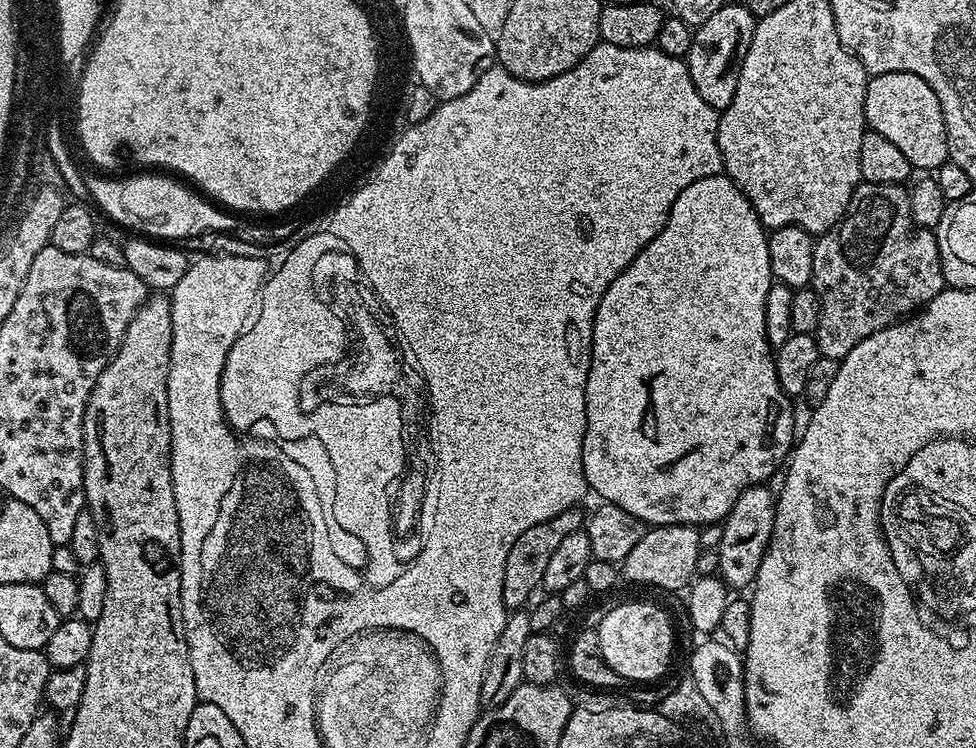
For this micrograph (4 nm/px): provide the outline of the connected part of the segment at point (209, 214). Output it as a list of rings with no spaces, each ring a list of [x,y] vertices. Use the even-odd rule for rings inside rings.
[[[90,172],[84,174],[89,199],[96,202],[99,208],[112,220],[128,228],[132,228],[138,234],[156,239],[171,240],[170,238],[190,238],[204,231],[226,231],[234,229],[238,222],[235,215],[229,211],[220,209],[213,201],[207,200],[201,193],[190,188],[190,191],[182,184],[166,177],[166,174],[138,174],[126,178],[110,178],[108,176],[94,176]]]

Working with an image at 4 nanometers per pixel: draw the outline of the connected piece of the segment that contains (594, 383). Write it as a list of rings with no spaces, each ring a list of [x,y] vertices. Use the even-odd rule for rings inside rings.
[[[726,174],[707,176],[690,182],[678,194],[668,215],[666,226],[645,248],[610,282],[606,294],[598,302],[592,323],[592,361],[584,387],[586,398],[586,430],[582,442],[582,466],[589,489],[597,492],[601,501],[634,514],[634,518],[648,526],[661,524],[719,525],[730,514],[738,494],[755,484],[771,481],[776,472],[776,452],[768,441],[768,427],[772,424],[772,411],[786,400],[776,373],[774,349],[766,334],[766,294],[774,282],[770,270],[768,232],[758,218],[754,206],[744,191]]]

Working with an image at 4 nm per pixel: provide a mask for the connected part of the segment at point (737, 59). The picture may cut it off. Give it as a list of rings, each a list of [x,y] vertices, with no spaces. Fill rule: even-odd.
[[[730,2],[707,16],[693,31],[686,63],[694,82],[694,90],[702,94],[702,102],[706,102],[711,108],[723,110],[730,106],[734,90],[738,86],[738,74],[746,58],[746,50],[750,50],[756,21],[757,17],[743,3]]]

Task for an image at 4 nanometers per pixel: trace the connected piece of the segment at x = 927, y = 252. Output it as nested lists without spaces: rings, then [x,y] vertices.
[[[861,183],[840,222],[816,240],[810,287],[820,299],[820,317],[814,335],[821,356],[837,362],[843,360],[862,338],[870,338],[870,334],[915,313],[944,291],[946,285],[936,233],[914,223],[911,201],[909,189],[904,184]]]

